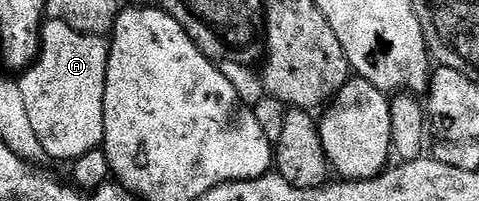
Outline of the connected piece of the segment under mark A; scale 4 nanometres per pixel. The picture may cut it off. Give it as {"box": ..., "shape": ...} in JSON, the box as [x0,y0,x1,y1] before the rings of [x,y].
{"box":[18,20,109,163],"shape":[[[44,20],[39,35],[39,55],[35,63],[22,70],[18,78],[21,96],[25,99],[25,112],[41,139],[41,147],[48,158],[74,163],[81,155],[100,148],[105,131],[105,79],[109,63],[109,45],[104,38],[82,33],[64,21]]]}

